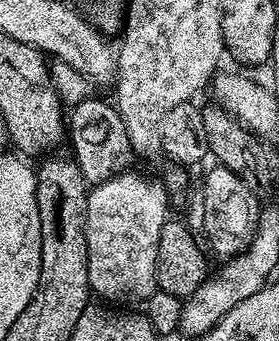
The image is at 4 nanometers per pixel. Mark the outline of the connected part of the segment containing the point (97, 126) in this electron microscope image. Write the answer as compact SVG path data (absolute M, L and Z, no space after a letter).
M90 95L78 105L72 106L67 117L67 137L70 142L73 140L71 156L90 186L100 185L118 173L126 172L132 166L129 164L135 160L123 119L110 102L108 105L105 101L96 101L95 97Z

